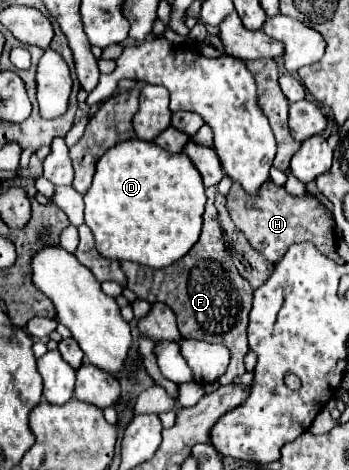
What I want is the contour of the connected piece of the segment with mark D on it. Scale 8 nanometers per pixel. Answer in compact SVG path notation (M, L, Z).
M132 138L112 146L98 160L94 182L84 196L84 204L86 224L90 226L96 238L96 248L102 256L110 260L130 260L150 268L164 268L182 258L196 244L202 228L206 196L202 178L186 154L170 154L154 142Z

